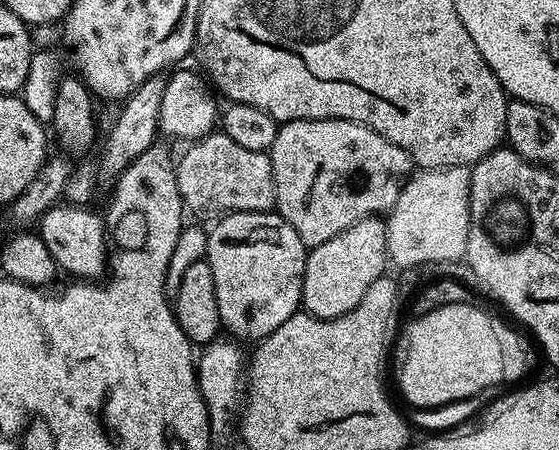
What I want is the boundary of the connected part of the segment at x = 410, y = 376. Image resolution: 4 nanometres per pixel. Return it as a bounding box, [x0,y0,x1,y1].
[392,301,502,408]

